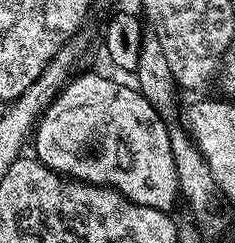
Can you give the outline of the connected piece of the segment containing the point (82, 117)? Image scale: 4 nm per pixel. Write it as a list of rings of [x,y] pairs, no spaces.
[[[83,74],[80,78],[72,77],[56,94],[54,102],[43,111],[33,130],[33,154],[50,170],[56,170],[74,181],[87,182],[91,186],[108,186],[137,204],[171,212],[181,195],[167,128],[168,123],[134,85],[114,82],[103,74]]]

